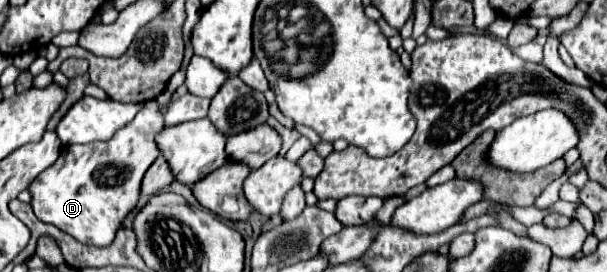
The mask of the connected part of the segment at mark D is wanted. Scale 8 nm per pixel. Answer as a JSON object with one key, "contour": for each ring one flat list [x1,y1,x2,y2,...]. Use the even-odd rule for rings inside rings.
{"contour":[[156,99,144,103,132,124,116,132,108,142,64,146,58,160,42,170,28,186,34,214,48,224,62,228,76,240,92,246,108,246,124,216,136,206,140,180,160,154,156,136,164,128,164,114]]}

